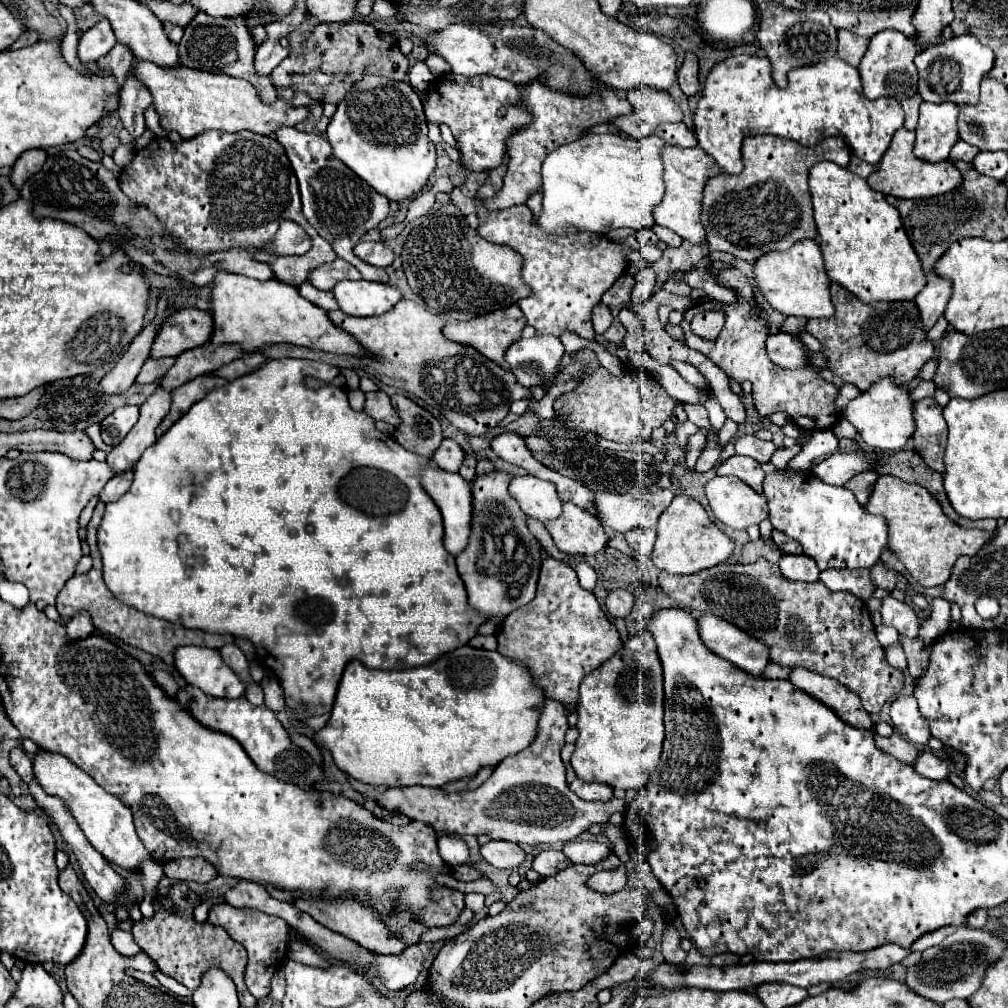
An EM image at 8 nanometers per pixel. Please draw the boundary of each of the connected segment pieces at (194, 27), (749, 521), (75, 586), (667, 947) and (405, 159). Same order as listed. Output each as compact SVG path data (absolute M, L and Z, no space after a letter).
M200 13L190 21L190 25L184 31L182 41L178 43L178 53L180 61L184 67L208 71L208 73L224 73L230 77L240 77L256 85L258 94L264 103L272 103L277 99L277 91L273 87L271 80L267 76L258 75L254 69L254 53L256 45L252 41L252 35L248 33L246 19L236 17L208 17L202 13L202 23L200 23Z
M714 477L706 483L706 497L718 521L732 529L748 529L768 517L768 501L738 477Z
M98 503L96 509L94 509L94 517L88 525L88 545L90 545L90 555L94 559L94 565L88 573L82 573L82 575L74 575L66 585L64 589L60 591L58 595L58 601L56 601L56 609L60 613L62 619L70 619L74 613L78 611L88 611L92 615L92 621L94 621L94 627L96 631L100 631L102 635L106 637L112 637L112 639L120 639L132 647L138 647L138 649L144 649L156 657L160 657L164 663L174 663L174 649L182 647L182 645L202 645L202 647L210 647L210 649L220 649L228 643L234 643L234 637L232 635L216 635L216 633L206 633L206 631L198 631L198 629L186 629L182 625L174 625L174 623L168 623L164 619L158 619L158 617L152 617L148 613L142 613L134 607L128 607L126 603L118 601L110 589L106 587L104 579L102 579L102 561L100 561L100 553L98 553L98 539L96 539L96 533L98 533L98 525L102 521L102 513L104 513L104 503Z
M666 923L666 933L662 935L662 953L664 953L666 963L684 965L686 961L686 951L682 951L680 947L680 935L674 923Z
M366 75L346 93L328 125L332 153L372 189L390 201L418 193L436 167L434 143L428 139L424 107L406 81Z

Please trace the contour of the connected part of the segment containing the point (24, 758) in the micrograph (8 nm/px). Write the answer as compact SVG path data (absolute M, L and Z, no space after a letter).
M22 745L16 747L16 749L12 749L12 753L10 753L10 765L20 775L20 779L24 783L30 783L34 779L34 775L32 775L32 759L26 755L26 751L22 749Z

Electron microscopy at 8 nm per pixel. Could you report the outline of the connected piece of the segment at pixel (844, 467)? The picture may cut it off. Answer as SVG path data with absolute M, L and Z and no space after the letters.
M832 453L822 463L814 465L814 475L828 485L846 485L860 471L872 469L876 453Z

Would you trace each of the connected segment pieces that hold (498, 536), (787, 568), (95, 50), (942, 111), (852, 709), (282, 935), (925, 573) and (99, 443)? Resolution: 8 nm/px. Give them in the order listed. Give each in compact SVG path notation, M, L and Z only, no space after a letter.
M490 471L472 479L474 517L470 541L456 557L458 573L466 585L470 607L486 613L490 619L508 615L532 601L542 565L542 547L528 529L526 513L518 509L518 503L508 493L510 477L514 475L506 471Z
M784 555L780 559L780 571L786 579L792 579L792 581L818 581L818 565L812 557L806 557L806 555Z
M102 19L94 27L86 29L78 43L78 59L82 63L94 63L98 57L106 55L116 45L114 31L110 27L110 21Z
M920 105L920 119L916 127L916 145L914 155L922 161L940 163L946 161L950 149L958 141L958 105Z
M802 667L794 669L788 679L794 681L798 689L810 693L818 701L824 701L828 707L832 707L838 713L838 717L842 717L842 721L846 721L848 725L858 729L874 727L870 715L860 709L860 697L856 693L850 693L850 689L846 689L846 685L842 685L840 681L822 677Z
M228 903L214 905L210 909L208 921L212 925L224 927L234 941L238 941L240 945L244 945L248 949L248 967L246 967L246 977L244 977L248 991L256 999L268 997L270 995L270 981L272 981L274 973L280 969L280 965L286 957L286 951L288 951L290 927L286 925L286 921L266 915L266 913L260 913L260 911L254 911L254 909L238 909Z
M880 475L876 487L870 495L866 511L884 515L888 521L888 549L894 551L914 575L914 579L924 587L942 585L952 571L954 561L960 555L974 555L996 531L962 529L946 517L942 505L930 495L922 485L902 481L894 475Z
M95 423L94 425L91 425L88 427L88 429L85 430L86 434L92 439L95 447L97 449L103 450L106 453L109 453L112 450L112 447L106 445L102 438L100 433L100 425Z

